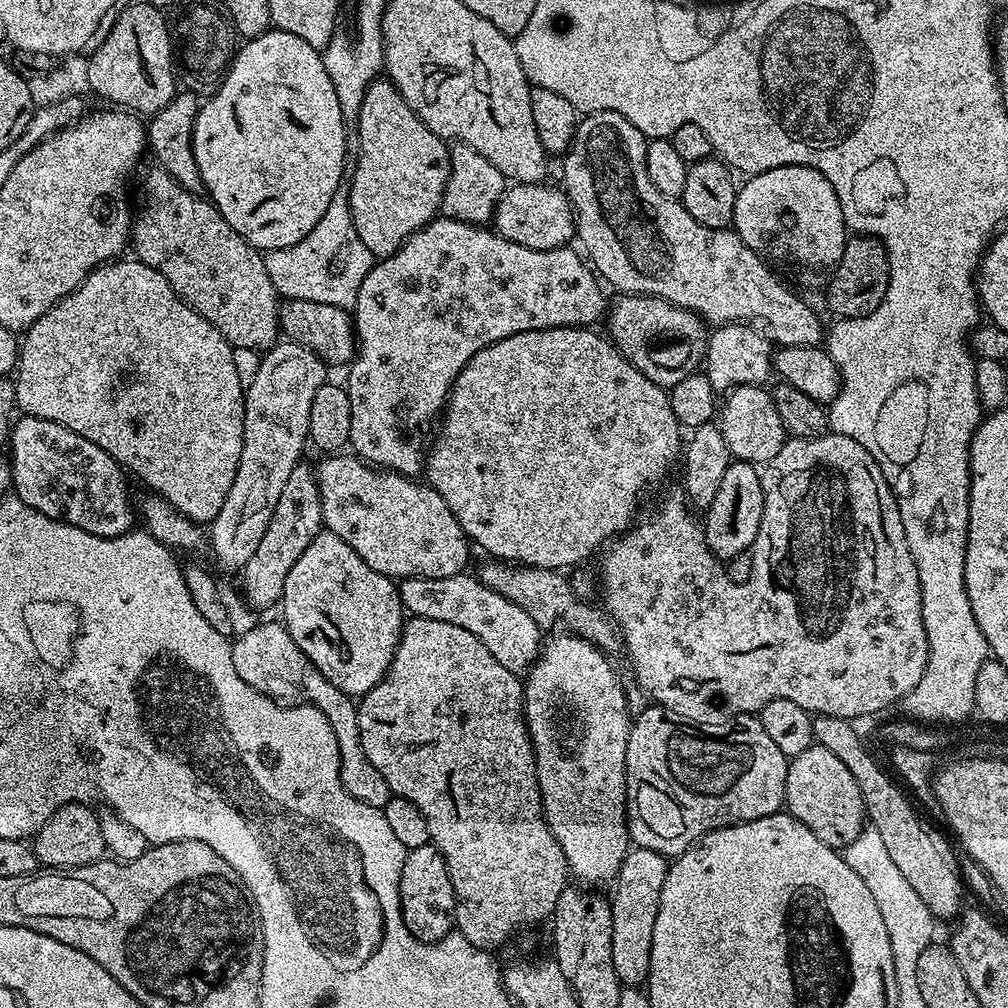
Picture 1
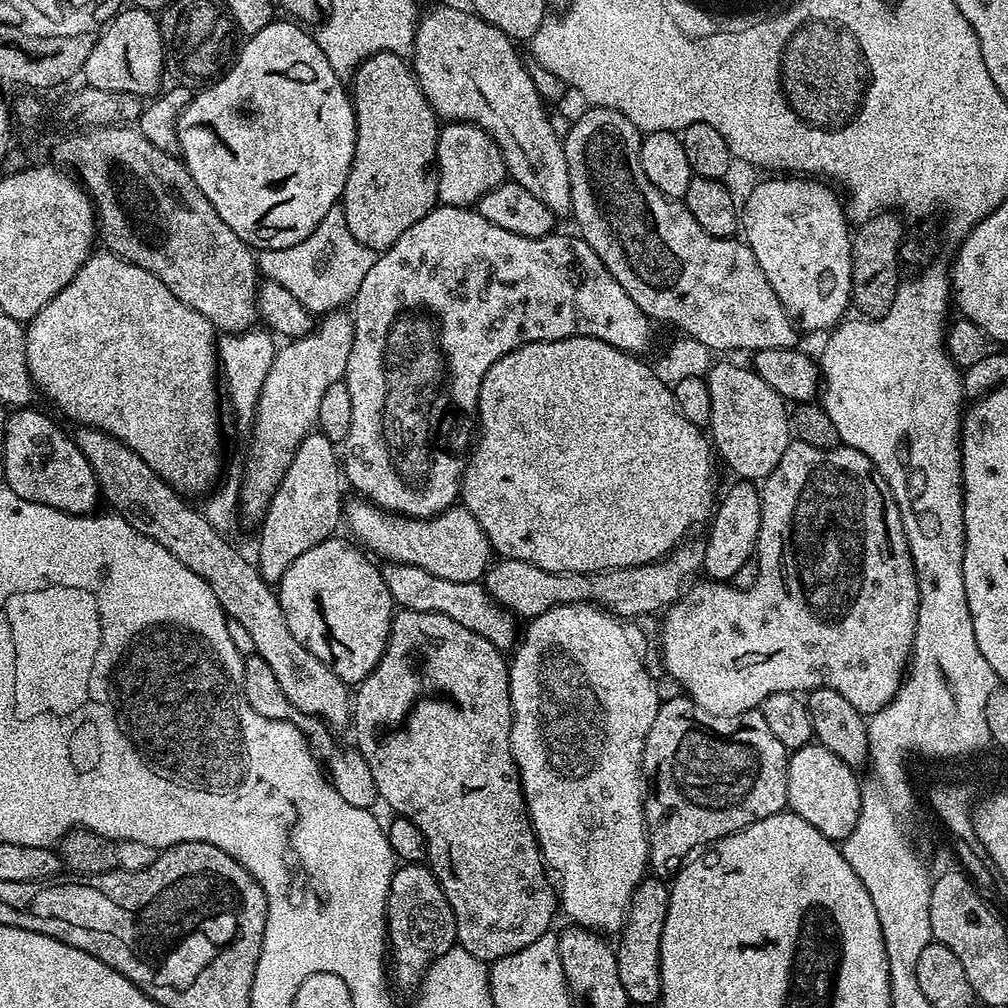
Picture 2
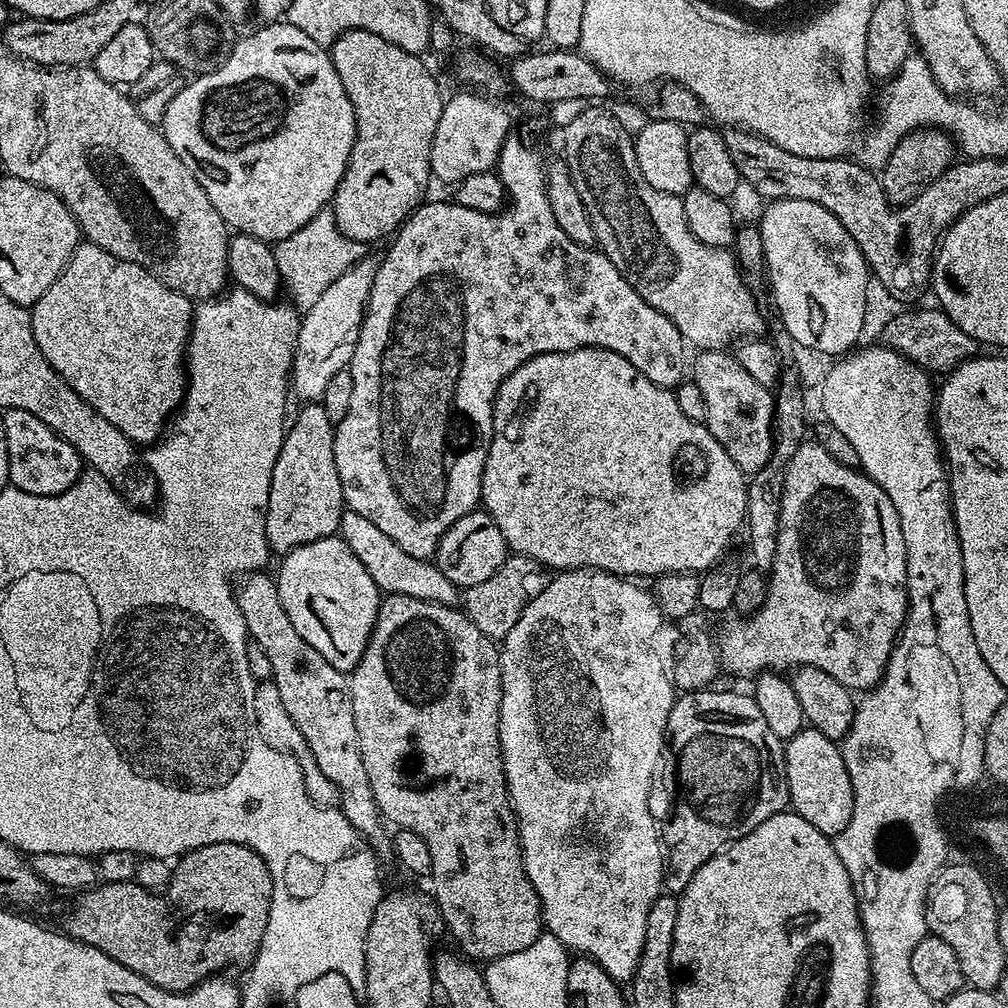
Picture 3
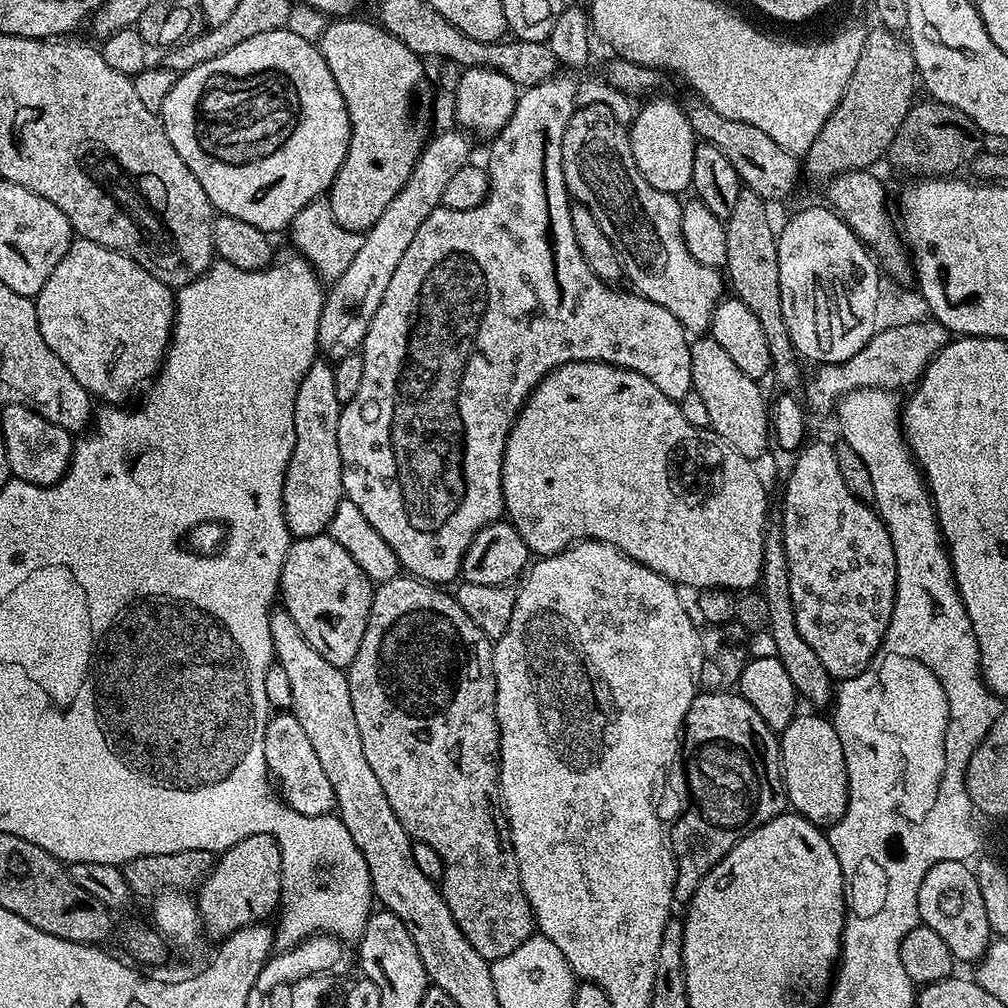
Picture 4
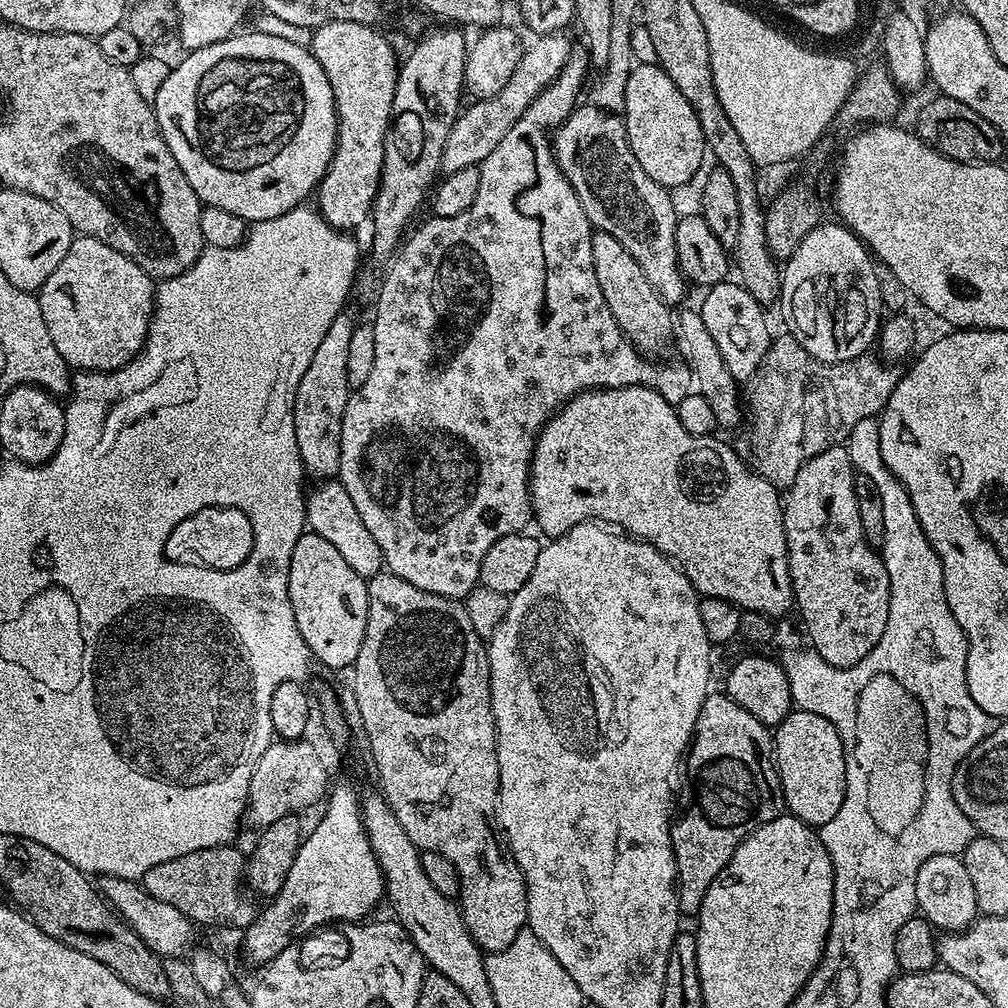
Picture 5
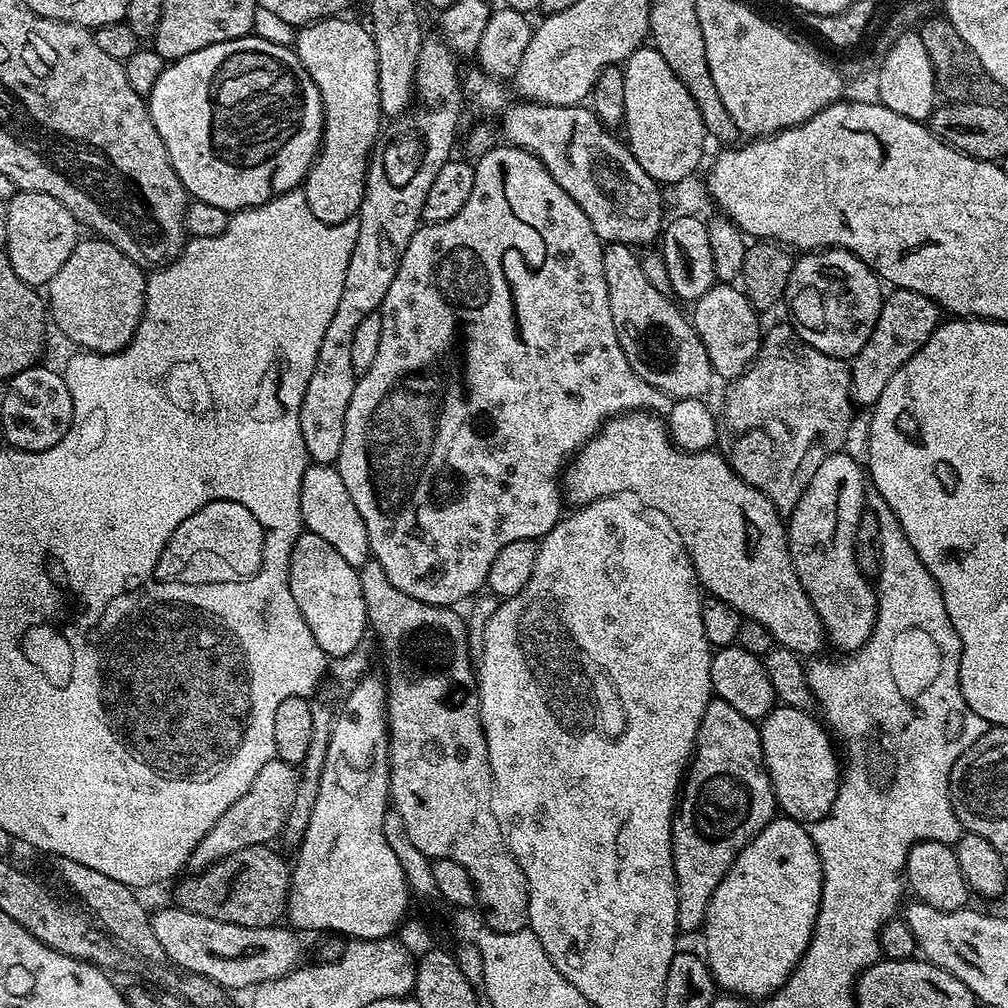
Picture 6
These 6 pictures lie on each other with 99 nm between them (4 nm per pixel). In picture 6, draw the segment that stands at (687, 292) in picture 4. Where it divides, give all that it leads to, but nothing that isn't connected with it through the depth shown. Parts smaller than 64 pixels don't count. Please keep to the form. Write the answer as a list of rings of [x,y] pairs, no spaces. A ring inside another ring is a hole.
[[[519,103],[504,112],[503,139],[539,158],[554,182],[582,206],[582,214],[590,218],[590,226],[602,242],[655,245],[662,235],[660,215],[666,212],[666,200],[660,197],[661,185],[638,166],[627,143],[606,128],[591,107]]]

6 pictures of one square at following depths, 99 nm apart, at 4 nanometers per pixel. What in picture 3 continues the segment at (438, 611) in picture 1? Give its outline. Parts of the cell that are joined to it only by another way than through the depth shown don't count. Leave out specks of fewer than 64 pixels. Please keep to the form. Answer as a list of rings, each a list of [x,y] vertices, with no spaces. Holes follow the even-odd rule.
[[[346,510],[340,519],[340,531],[338,533],[341,540],[354,550],[358,557],[358,562],[366,566],[370,578],[380,588],[381,593],[393,596],[394,594],[406,594],[406,598],[422,598],[422,602],[434,602],[435,604],[455,605],[458,600],[458,589],[455,584],[451,584],[442,574],[442,570],[431,559],[419,560],[414,558],[414,554],[406,554],[402,546],[398,546],[374,522],[362,518],[362,514]]]

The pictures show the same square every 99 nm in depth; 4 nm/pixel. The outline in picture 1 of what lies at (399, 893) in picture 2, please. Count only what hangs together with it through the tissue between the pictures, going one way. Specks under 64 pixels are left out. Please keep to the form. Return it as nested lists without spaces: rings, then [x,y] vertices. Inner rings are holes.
[[[432,843],[407,849],[400,875],[400,912],[416,940],[432,944],[453,931],[456,922],[456,895],[442,854]]]

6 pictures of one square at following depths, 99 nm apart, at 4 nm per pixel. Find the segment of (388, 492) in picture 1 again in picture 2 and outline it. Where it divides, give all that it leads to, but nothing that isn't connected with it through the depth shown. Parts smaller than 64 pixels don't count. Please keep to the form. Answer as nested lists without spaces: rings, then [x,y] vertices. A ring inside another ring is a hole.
[[[352,498],[342,509],[342,520],[352,531],[351,539],[357,545],[363,546],[373,557],[393,564],[409,564],[422,566],[422,570],[430,570],[430,574],[438,574],[438,578],[446,578],[450,582],[477,582],[490,567],[494,553],[492,543],[487,534],[478,524],[478,518],[470,514],[470,510],[463,506],[453,506],[436,516],[400,516],[397,512],[385,512],[377,504],[370,503],[363,498]]]

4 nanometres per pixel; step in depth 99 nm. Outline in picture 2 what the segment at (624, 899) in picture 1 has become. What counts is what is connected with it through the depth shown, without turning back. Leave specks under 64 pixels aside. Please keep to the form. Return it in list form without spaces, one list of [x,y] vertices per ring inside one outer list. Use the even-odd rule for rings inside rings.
[[[645,878],[634,890],[628,907],[628,917],[624,927],[618,933],[614,951],[618,962],[618,979],[622,981],[622,990],[633,1005],[660,1003],[662,974],[660,973],[660,947],[662,946],[662,926],[666,926],[666,910],[670,906],[669,885],[660,878]]]

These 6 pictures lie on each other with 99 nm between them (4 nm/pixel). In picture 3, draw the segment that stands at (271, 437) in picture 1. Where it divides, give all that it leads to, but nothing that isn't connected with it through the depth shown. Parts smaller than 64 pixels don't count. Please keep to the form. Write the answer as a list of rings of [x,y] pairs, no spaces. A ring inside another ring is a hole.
[[[360,260],[326,289],[300,318],[300,329],[292,359],[290,388],[300,402],[316,402],[326,390],[334,374],[345,371],[354,358],[354,346],[358,346],[358,334],[362,330],[364,309],[368,306],[370,286],[374,286],[377,261]]]

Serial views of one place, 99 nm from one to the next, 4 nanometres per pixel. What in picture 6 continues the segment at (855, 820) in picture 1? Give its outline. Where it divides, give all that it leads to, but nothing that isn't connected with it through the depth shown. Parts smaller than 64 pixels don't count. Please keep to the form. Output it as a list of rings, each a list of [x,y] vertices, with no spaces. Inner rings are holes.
[[[777,706],[758,724],[764,764],[768,767],[779,811],[787,819],[798,820],[805,826],[830,814],[842,779],[842,764],[836,761],[832,749],[833,737],[811,714],[802,708]]]

